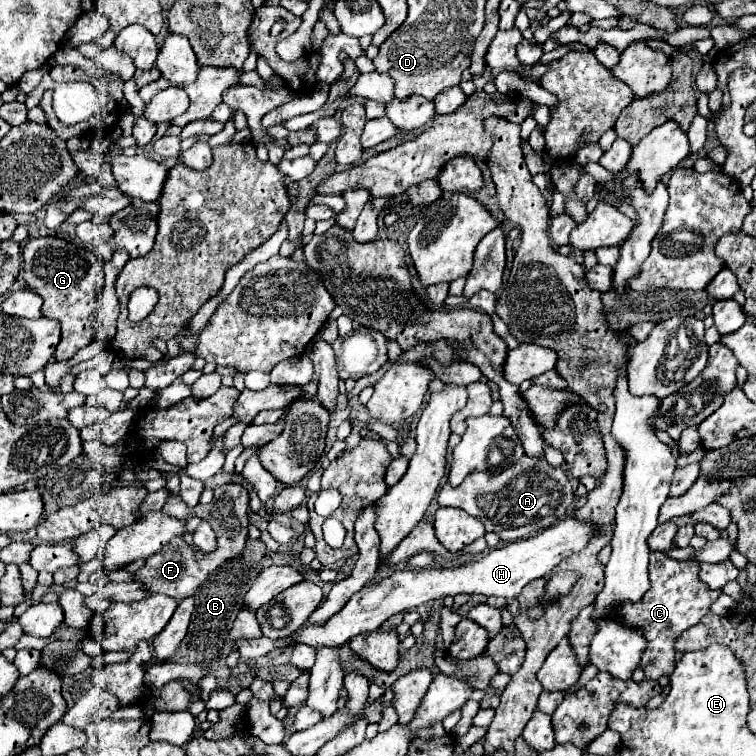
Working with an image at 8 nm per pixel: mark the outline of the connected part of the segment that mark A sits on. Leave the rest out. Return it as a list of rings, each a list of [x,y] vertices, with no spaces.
[[[523,456],[521,462],[499,474],[469,474],[457,488],[445,484],[437,502],[439,506],[463,508],[467,514],[475,516],[487,532],[495,532],[503,542],[515,542],[533,536],[563,518],[573,502],[573,486],[565,470],[553,468],[541,458]]]

